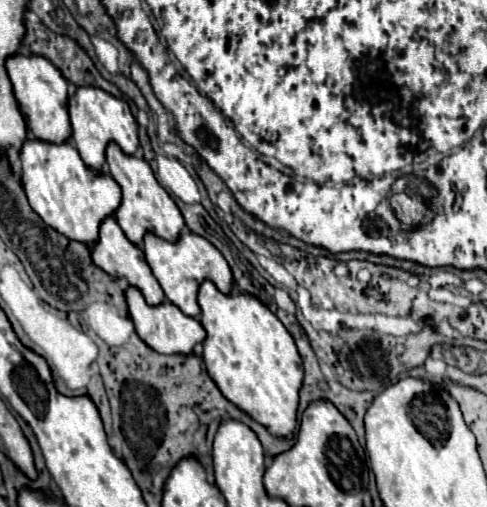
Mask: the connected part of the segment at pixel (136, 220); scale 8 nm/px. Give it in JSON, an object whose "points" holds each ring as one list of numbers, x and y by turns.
{"points":[[116,143,108,145,106,163,108,163,112,179,122,189,122,203,120,203,120,207,116,211,116,221,122,227,122,231,126,233,126,237,134,245,142,245,144,235,146,233,154,233,156,237,174,243,180,237,180,233,184,231,184,217,178,211,178,207,172,201,172,197,158,185,150,165,144,159,130,157,130,155,122,153]]}

